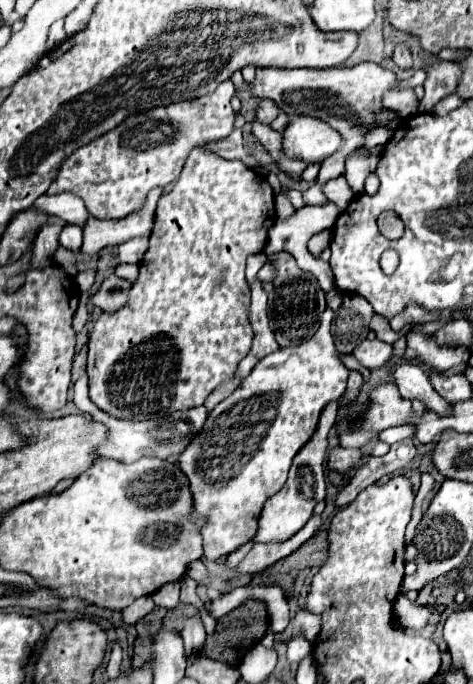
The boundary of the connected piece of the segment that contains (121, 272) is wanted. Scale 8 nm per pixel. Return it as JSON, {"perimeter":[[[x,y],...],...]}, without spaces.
{"perimeter":[[[121,264],[115,268],[115,274],[127,282],[135,282],[135,278],[139,276],[139,266],[137,264]]]}

